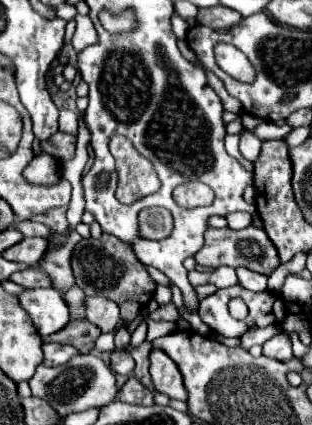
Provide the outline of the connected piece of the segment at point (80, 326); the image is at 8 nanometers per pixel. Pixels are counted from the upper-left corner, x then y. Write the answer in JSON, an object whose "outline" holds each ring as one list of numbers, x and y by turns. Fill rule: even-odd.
{"outline":[[71,320,63,330,55,332,55,336,43,338,45,342,63,342,63,344,73,344,79,348,83,354,91,352,95,338,99,336,99,328,91,324,89,320]]}

